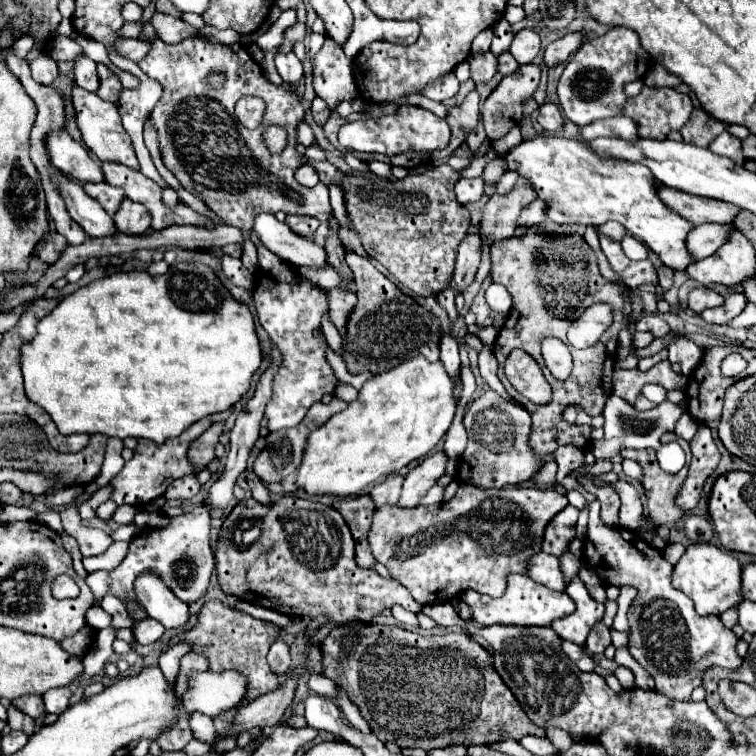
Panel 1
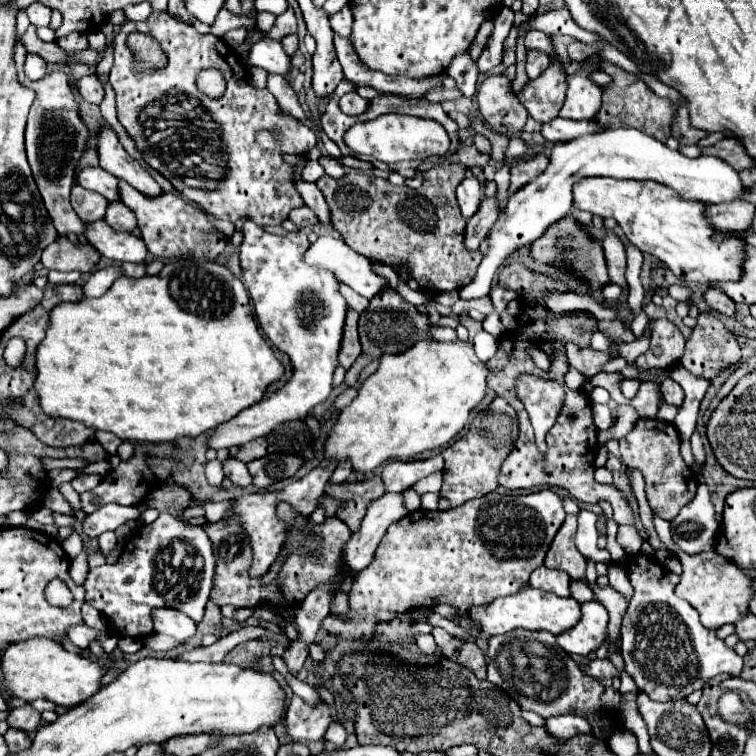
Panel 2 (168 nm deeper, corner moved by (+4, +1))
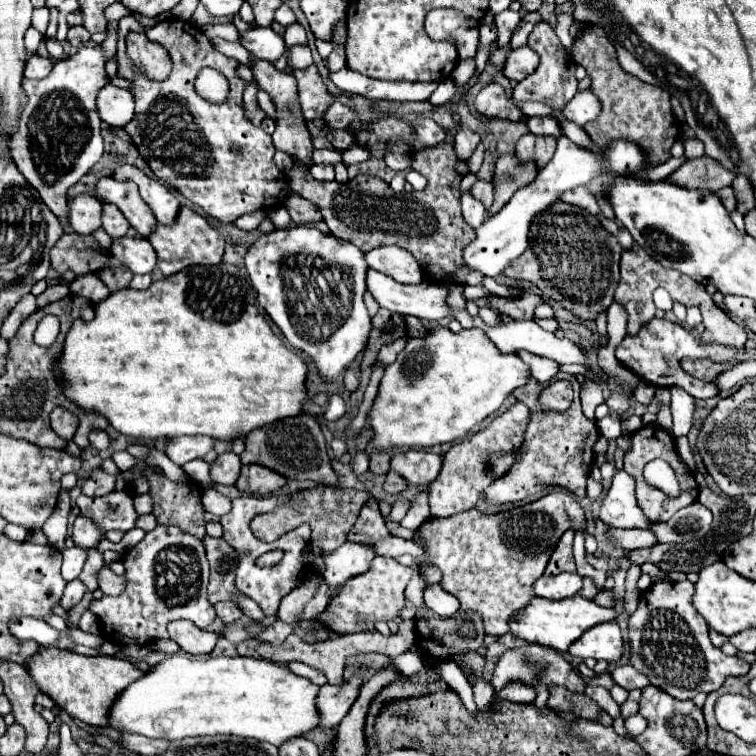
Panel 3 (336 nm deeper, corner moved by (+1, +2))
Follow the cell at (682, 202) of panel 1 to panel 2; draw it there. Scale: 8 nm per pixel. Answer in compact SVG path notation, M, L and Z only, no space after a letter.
M742 199L730 203L718 203L710 205L706 209L706 215L716 227L722 227L722 231L748 231L754 219L754 205Z

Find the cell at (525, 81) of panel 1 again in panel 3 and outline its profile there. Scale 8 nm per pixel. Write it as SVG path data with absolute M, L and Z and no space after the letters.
M489 82L479 90L473 106L477 108L477 112L481 112L487 118L495 116L495 118L511 120L511 122L521 122L523 120L521 108L515 106L513 100L507 96L505 88L501 84L495 84L495 82Z

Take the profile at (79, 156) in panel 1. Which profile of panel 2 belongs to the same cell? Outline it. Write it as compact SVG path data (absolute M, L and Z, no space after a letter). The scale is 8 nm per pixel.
M86 167L86 169L78 171L78 185L104 195L110 203L120 201L118 179L106 171L102 171L100 167Z

